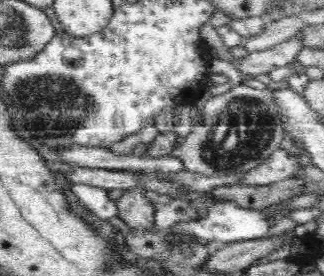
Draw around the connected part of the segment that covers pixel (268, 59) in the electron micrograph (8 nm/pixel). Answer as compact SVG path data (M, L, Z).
M295 35L269 50L252 52L246 58L235 59L232 63L241 72L256 77L259 74L269 74L277 68L285 68L285 66L293 64L297 60L299 52L305 47L307 47L305 39Z

